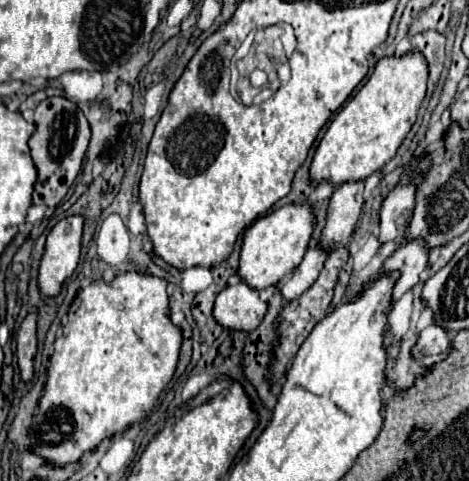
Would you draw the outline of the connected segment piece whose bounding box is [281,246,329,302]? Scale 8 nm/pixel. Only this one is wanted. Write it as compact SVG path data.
M315 246L315 248L307 250L301 264L293 272L293 276L289 280L285 280L281 286L285 302L291 302L293 298L301 296L317 280L319 272L323 268L323 262L327 260L327 254L329 254L329 250L325 250L323 246Z

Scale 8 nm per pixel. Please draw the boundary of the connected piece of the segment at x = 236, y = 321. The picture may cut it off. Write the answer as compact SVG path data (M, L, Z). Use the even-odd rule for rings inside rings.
M241 280L217 296L213 316L225 328L251 332L261 324L267 308L269 304L259 298L259 292Z

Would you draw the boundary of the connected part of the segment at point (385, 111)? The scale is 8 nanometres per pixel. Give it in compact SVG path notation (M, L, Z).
M417 50L405 56L381 58L365 86L329 124L311 162L311 180L343 184L365 180L369 174L381 170L395 156L403 138L415 124L417 110L425 98L427 74L427 60Z

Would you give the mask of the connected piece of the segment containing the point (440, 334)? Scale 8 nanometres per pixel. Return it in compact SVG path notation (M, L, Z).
M431 324L419 334L419 340L413 348L413 356L419 358L419 354L423 356L441 354L441 352L447 354L447 350L451 350L451 332L443 330L443 326L439 324Z

